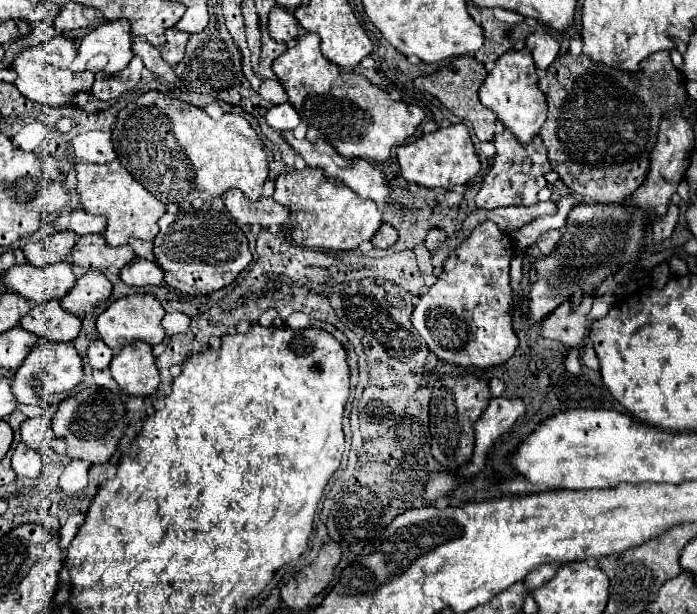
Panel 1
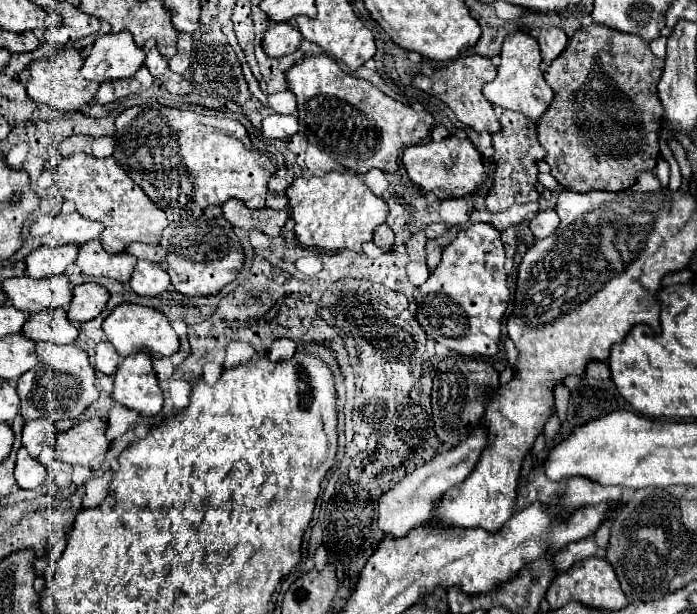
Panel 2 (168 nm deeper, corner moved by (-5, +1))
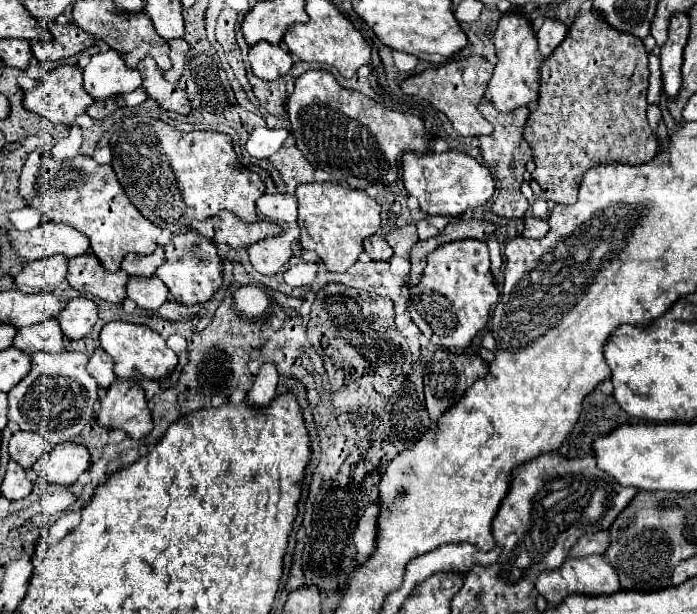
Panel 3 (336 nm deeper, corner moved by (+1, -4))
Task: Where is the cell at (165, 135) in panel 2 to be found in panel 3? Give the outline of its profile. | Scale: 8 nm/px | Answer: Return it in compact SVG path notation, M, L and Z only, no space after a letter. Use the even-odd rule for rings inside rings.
M134 115L110 137L112 169L136 209L158 227L180 229L190 221L214 217L226 209L254 223L256 199L266 191L262 179L246 171L234 153L232 139L216 131L178 131L160 119Z

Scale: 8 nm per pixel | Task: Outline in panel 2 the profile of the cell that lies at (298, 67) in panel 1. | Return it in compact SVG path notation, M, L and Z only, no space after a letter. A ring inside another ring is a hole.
M326 54L304 58L302 64L288 70L286 80L298 100L300 132L344 170L356 170L358 174L366 174L370 168L396 172L402 150L426 140L434 126L434 118L428 112L416 112L386 96L368 80L342 72Z

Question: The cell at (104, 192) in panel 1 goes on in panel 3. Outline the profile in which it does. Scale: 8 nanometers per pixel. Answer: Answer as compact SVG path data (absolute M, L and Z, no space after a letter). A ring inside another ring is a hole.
M78 155L66 161L44 159L38 193L32 195L30 191L30 173L22 173L20 193L30 207L36 207L42 213L44 221L72 223L82 231L90 239L90 247L106 271L118 271L120 261L128 251L150 255L158 245L160 227L142 217L142 213L130 203L112 167L100 165L92 157Z

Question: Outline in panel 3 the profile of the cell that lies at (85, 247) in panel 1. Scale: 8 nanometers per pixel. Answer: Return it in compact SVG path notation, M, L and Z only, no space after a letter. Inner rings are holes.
M92 253L72 257L66 279L76 291L100 297L110 303L120 303L126 297L128 273L122 269L116 273L106 271Z

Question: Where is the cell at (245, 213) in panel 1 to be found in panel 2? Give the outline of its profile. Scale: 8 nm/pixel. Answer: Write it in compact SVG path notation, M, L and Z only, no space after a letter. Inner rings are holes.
M228 200L222 206L222 212L232 226L240 230L260 230L268 236L280 236L282 226L288 220L286 210L272 210L272 208L250 210L240 200Z

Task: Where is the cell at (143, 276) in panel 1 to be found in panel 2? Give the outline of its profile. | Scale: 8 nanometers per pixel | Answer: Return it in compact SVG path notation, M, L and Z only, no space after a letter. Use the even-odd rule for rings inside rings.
M138 260L136 268L132 272L130 286L136 294L152 298L152 296L158 296L158 294L168 290L170 276L160 268L160 264Z

